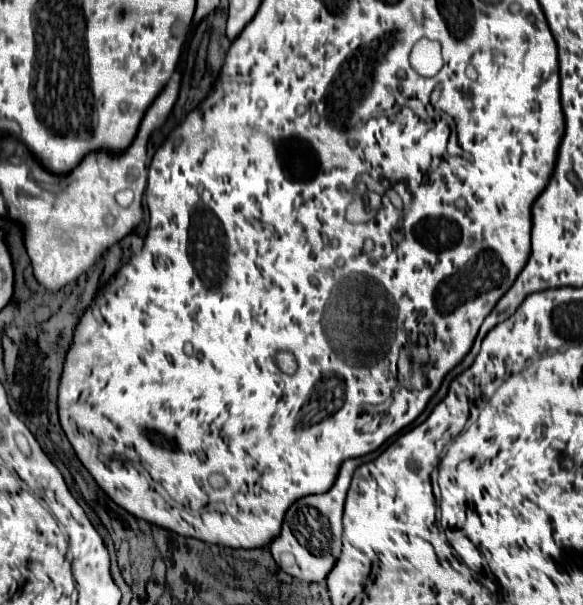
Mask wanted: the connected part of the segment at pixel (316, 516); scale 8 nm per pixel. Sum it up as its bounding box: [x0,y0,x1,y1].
[270,457,366,583]

